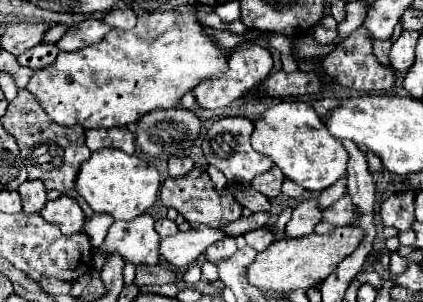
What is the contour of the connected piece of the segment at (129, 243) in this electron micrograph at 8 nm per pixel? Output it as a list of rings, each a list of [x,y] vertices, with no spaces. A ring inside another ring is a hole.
[[[142,213],[132,221],[114,221],[99,249],[120,253],[134,265],[158,265],[158,241],[152,215]]]

